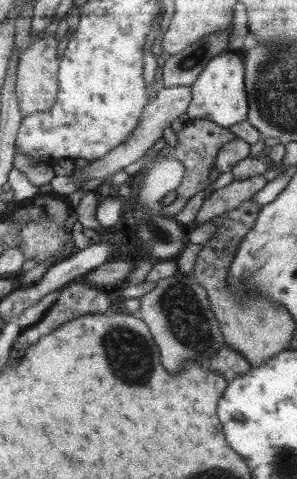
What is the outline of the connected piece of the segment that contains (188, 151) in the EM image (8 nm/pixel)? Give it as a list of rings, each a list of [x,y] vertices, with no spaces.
[[[206,119],[188,120],[184,127],[175,132],[177,136],[177,145],[175,147],[165,146],[161,152],[175,156],[184,165],[184,172],[181,183],[176,189],[176,199],[165,207],[166,215],[174,216],[180,213],[185,204],[196,194],[209,186],[209,173],[215,166],[215,160],[220,147],[231,140],[239,138],[228,127],[221,127],[215,122]]]

